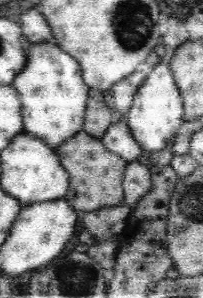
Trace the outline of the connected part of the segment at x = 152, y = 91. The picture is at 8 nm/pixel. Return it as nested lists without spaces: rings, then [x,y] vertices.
[[[159,60],[152,71],[138,87],[137,94],[124,118],[130,127],[133,138],[139,142],[145,154],[152,151],[159,151],[171,146],[175,134],[183,123],[184,105],[181,91],[175,84],[175,77],[169,67],[169,60]]]

